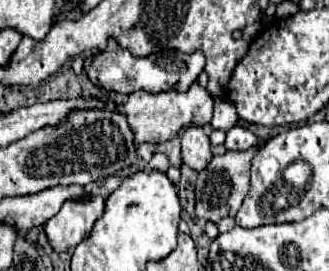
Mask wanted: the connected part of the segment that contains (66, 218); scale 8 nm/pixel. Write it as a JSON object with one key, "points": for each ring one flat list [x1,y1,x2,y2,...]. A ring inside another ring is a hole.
{"points":[[94,195,90,201,66,201,62,209,44,225,50,247,56,253,74,249,84,237,88,237,94,221,102,213,104,199,100,195]]}

